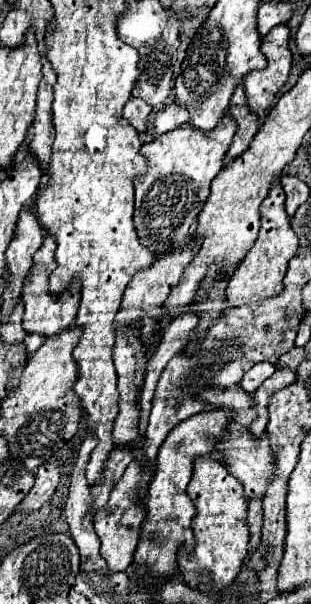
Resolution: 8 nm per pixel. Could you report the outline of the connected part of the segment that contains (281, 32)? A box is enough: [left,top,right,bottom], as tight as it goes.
[244,25,292,113]

